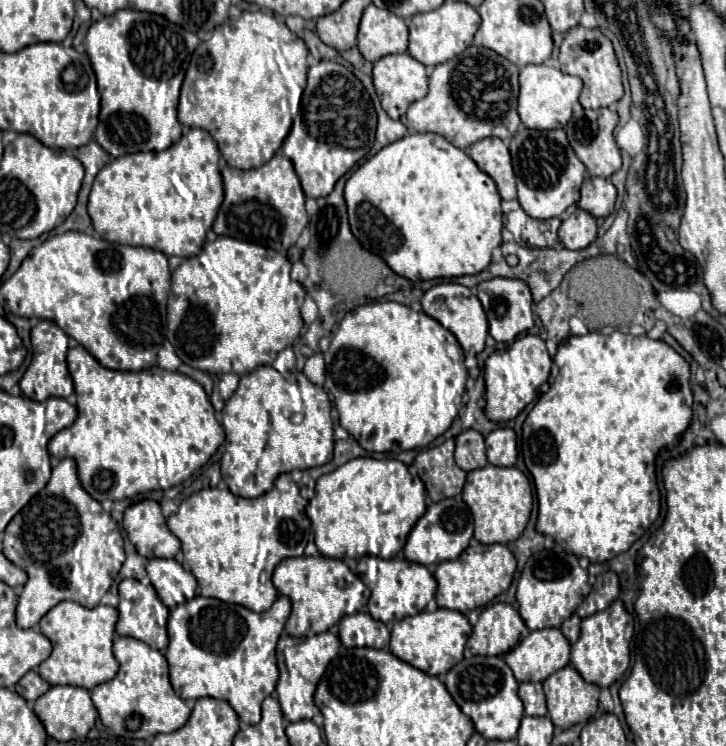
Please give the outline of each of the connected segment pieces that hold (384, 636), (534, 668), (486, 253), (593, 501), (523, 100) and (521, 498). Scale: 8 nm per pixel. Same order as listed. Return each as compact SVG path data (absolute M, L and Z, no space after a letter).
M368 613L343 617L338 624L338 637L346 648L372 647L382 649L390 641L386 623L372 619Z
M556 627L532 631L506 655L514 677L522 681L544 681L554 671L570 665L570 641Z
M410 133L380 149L350 175L344 199L358 241L380 255L394 273L410 281L476 275L490 265L492 251L502 243L504 213L494 179L480 171L466 151L436 133Z
M590 331L586 335L570 335L566 341L558 345L558 353L554 357L554 363L558 365L560 373L554 381L554 385L536 401L532 411L528 413L522 429L522 455L528 471L534 477L536 483L536 495L538 495L538 523L536 529L544 535L552 535L558 545L562 545L566 551L588 557L590 561L610 561L618 553L624 553L630 549L630 545L644 535L644 531L658 519L660 515L660 491L656 483L656 467L654 461L658 457L658 451L670 451L680 445L682 435L690 427L692 421L692 403L694 393L690 385L690 363L676 353L668 343L662 339L650 339L648 335L630 335L622 331L612 331L610 335Z
M526 65L520 69L520 95L518 95L518 113L522 123L528 129L558 129L564 127L570 117L572 109L578 103L582 91L580 77L562 73L560 69L548 65Z
M486 465L482 469L470 471L466 477L464 493L466 505L474 517L474 537L480 543L510 543L516 541L528 525L532 513L532 487L528 477L516 467L494 467Z

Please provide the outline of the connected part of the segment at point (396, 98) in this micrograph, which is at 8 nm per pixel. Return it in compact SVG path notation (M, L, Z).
M402 53L402 55L386 55L382 59L378 59L374 63L374 71L372 71L372 77L374 77L374 87L376 87L376 93L380 95L382 99L382 107L384 111L392 117L392 119L402 119L406 115L406 109L422 99L426 93L428 93L428 73L426 73L426 67L416 61L410 53Z

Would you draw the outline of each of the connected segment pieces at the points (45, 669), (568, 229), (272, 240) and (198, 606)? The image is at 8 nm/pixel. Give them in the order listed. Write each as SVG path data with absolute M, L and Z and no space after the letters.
M62 601L52 607L40 621L40 631L52 641L52 655L40 663L40 677L50 685L78 685L92 689L104 681L110 681L118 673L118 661L112 653L112 639L116 633L118 609L98 605L94 609L82 607L74 601Z
M576 207L576 211L566 221L562 221L558 229L558 237L566 249L584 249L596 241L596 235L596 219L580 207Z
M278 151L268 163L264 163L258 169L242 171L234 167L224 167L222 177L224 201L212 229L218 235L236 237L240 241L258 243L286 253L308 225L308 215L304 209L306 197L292 161Z
M200 595L178 605L168 619L170 645L166 651L176 695L182 699L224 699L244 723L256 725L260 721L262 701L274 693L278 683L276 643L284 631L288 613L290 601L284 595L264 613Z

